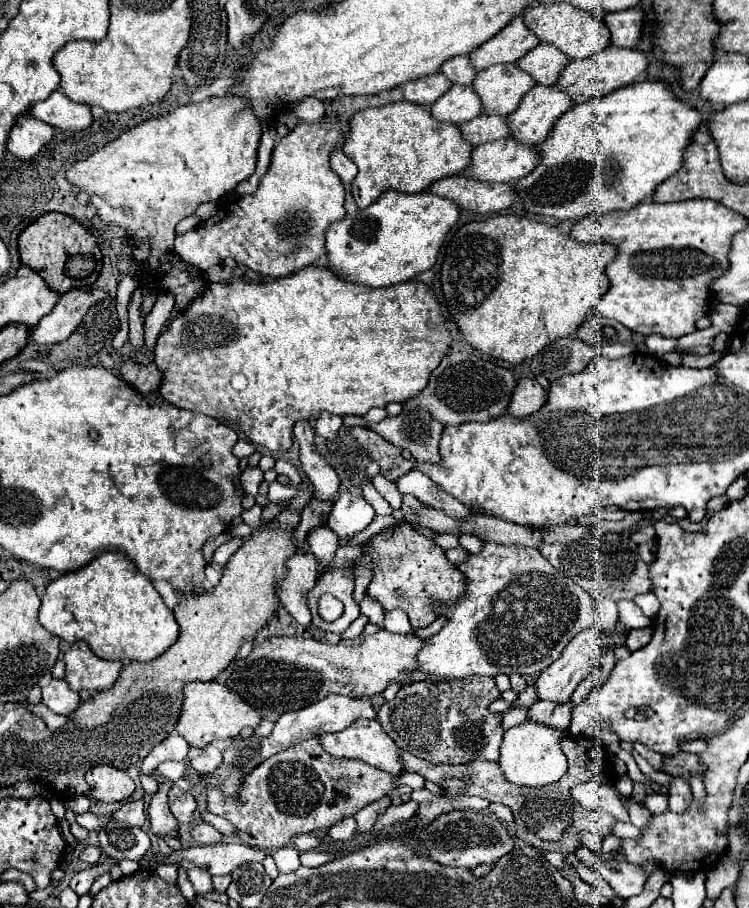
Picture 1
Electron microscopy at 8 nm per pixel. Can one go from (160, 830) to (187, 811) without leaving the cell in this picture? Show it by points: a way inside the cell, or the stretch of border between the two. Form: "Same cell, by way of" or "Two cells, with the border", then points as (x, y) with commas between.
Two cells, with the border (174, 785), (174, 787), (170, 787), (168, 799), (171, 812), (173, 813), (173, 816), (175, 816), (175, 818), (177, 819), (178, 823)

